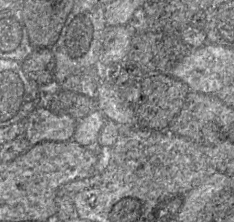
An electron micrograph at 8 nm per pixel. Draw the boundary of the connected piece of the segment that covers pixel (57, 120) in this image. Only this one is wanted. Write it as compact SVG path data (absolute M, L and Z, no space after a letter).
M37 107L27 118L24 137L31 146L44 141L72 140L76 120L68 114L57 114L48 107Z

